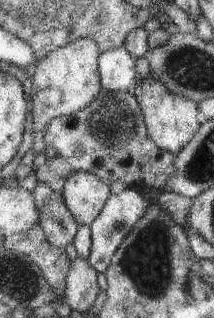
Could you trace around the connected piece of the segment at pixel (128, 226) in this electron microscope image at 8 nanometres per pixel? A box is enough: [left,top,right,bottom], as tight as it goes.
[87,188,150,274]

